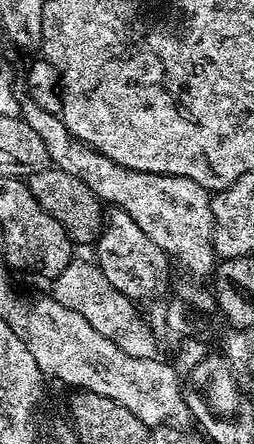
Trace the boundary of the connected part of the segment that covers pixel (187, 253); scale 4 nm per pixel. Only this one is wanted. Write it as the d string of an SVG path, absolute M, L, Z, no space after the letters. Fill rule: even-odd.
M22 94L20 101L20 118L24 119L27 125L31 125L31 129L35 129L35 133L39 133L39 141L43 141L52 166L63 169L63 173L71 173L71 177L79 177L79 181L83 181L83 185L87 185L87 189L91 189L97 194L102 204L118 211L125 211L127 217L131 217L131 221L135 221L135 225L139 225L139 229L143 229L143 233L147 233L147 237L151 237L151 241L155 241L155 245L159 245L159 249L163 249L170 260L176 266L178 263L187 274L194 275L197 279L207 278L207 280L214 274L213 200L208 189L187 177L127 169L123 164L111 161L103 153L99 153L94 147L89 147L83 141L79 141L66 129L60 114L52 115L39 109L39 105L35 105L35 101L31 101L29 94Z

